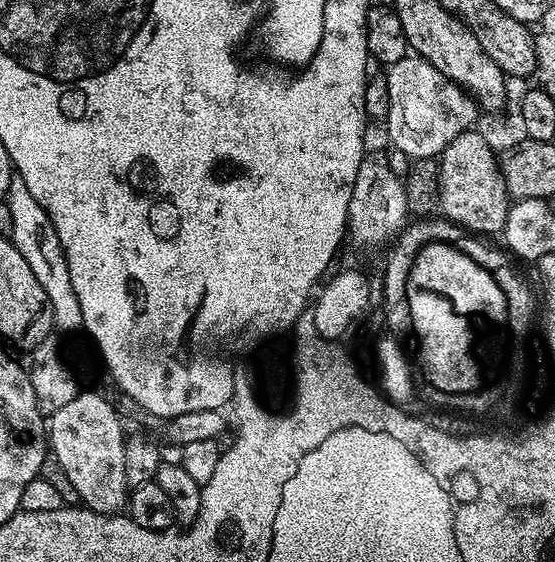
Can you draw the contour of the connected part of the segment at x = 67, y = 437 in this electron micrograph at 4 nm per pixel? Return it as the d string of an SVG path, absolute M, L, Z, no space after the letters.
M79 391L68 406L48 416L48 448L52 460L62 467L66 480L78 491L83 505L93 512L118 514L127 507L128 485L124 474L126 440L118 412L98 392Z

